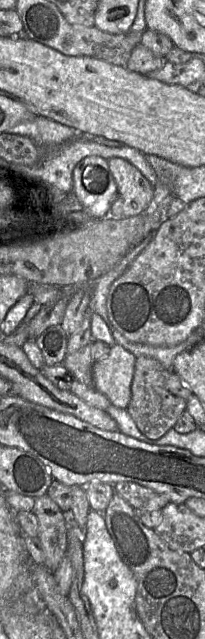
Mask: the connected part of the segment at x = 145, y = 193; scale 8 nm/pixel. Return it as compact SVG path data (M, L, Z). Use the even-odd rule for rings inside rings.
M108 159L109 171L116 183L116 199L109 217L129 218L145 214L154 197L155 188L128 160Z

